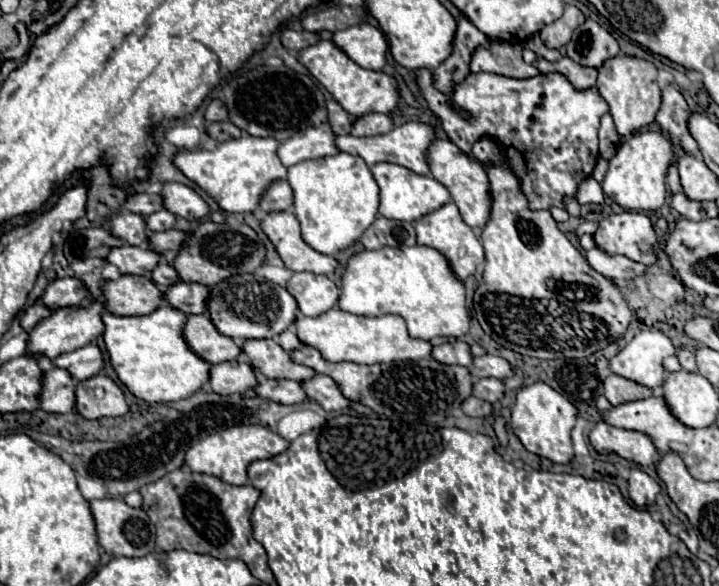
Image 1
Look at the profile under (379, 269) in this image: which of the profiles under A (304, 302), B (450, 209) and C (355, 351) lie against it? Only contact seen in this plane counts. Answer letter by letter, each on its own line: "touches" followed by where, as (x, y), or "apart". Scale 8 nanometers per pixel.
A: touches (339, 294)
B: touches (445, 257)
C: touches (382, 315)

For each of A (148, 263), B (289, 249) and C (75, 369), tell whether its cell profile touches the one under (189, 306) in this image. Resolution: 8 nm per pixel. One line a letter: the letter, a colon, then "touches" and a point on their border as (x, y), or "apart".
A: apart
B: apart
C: apart

